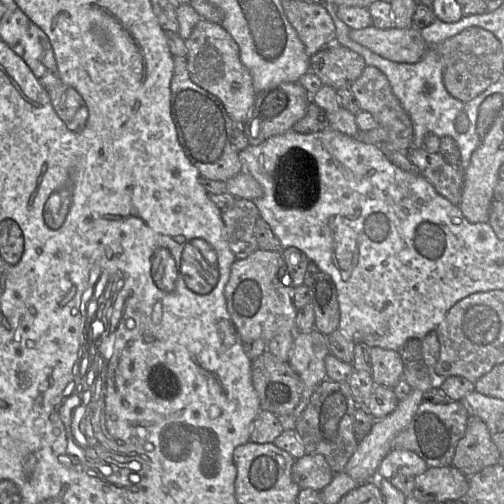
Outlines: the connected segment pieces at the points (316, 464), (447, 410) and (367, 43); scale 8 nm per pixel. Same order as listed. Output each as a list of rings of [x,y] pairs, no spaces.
[[[305,454],[296,459],[292,477],[300,489],[311,488],[321,492],[333,479],[334,473],[321,454]]]
[[[422,401],[408,426],[393,439],[391,449],[411,451],[424,460],[428,467],[449,466],[452,464],[456,445],[465,433],[470,414],[470,410],[459,401],[445,404]]]
[[[370,26],[350,30],[350,37],[382,58],[398,63],[414,64],[427,51],[427,44],[415,27],[379,29]]]

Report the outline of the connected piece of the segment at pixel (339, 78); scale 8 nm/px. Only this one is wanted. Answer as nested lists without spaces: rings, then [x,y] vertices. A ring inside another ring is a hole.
[[[336,42],[310,56],[310,69],[323,85],[349,89],[361,76],[366,63],[360,55]]]

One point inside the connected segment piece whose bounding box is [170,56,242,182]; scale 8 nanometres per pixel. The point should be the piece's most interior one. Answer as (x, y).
(203, 127)

